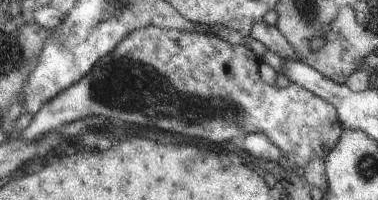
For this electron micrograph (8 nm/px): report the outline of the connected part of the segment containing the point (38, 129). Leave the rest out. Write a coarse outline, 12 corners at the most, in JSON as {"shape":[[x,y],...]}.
{"shape":[[157,26],[124,35],[43,103],[30,142],[87,115],[225,143],[285,167],[343,129],[251,50]]}

